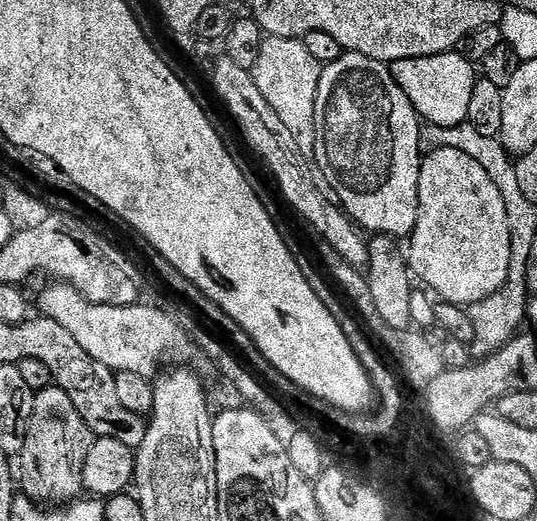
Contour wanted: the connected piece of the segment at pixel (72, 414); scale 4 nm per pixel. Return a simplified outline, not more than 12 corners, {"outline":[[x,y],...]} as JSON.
{"outline":[[62,389],[40,390],[20,492],[72,503],[95,435]]}

